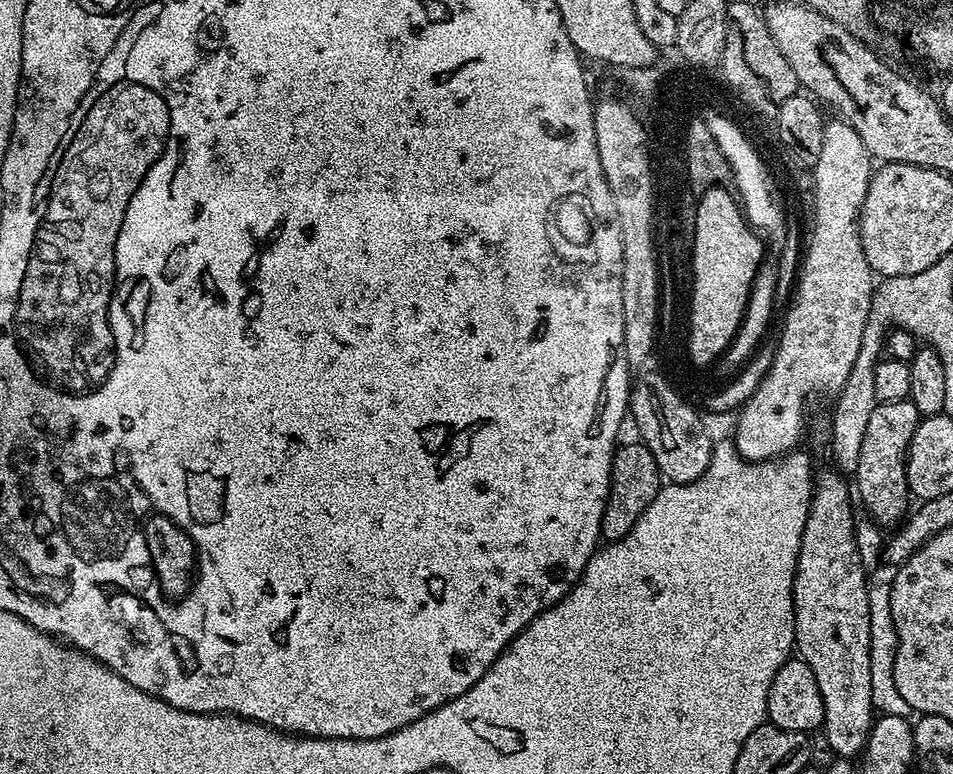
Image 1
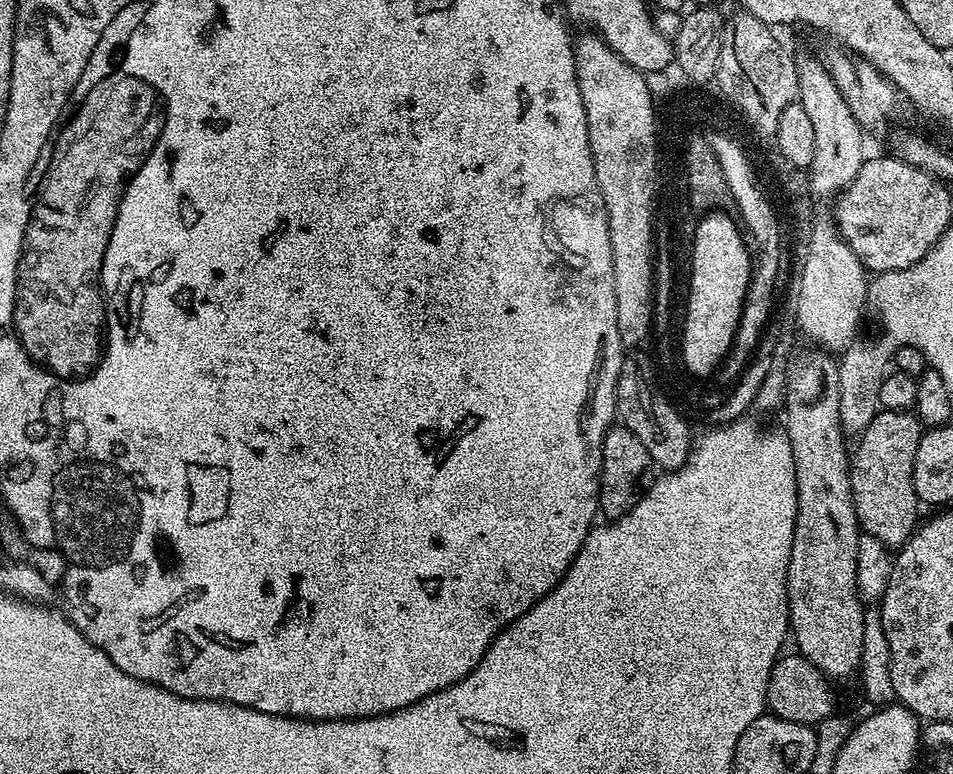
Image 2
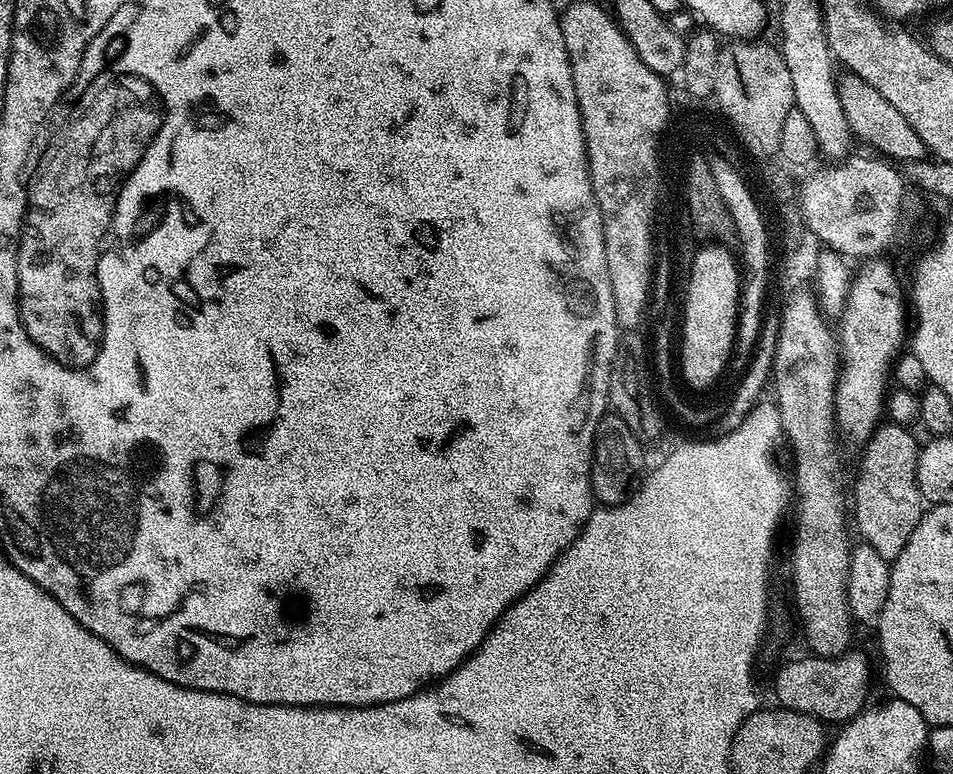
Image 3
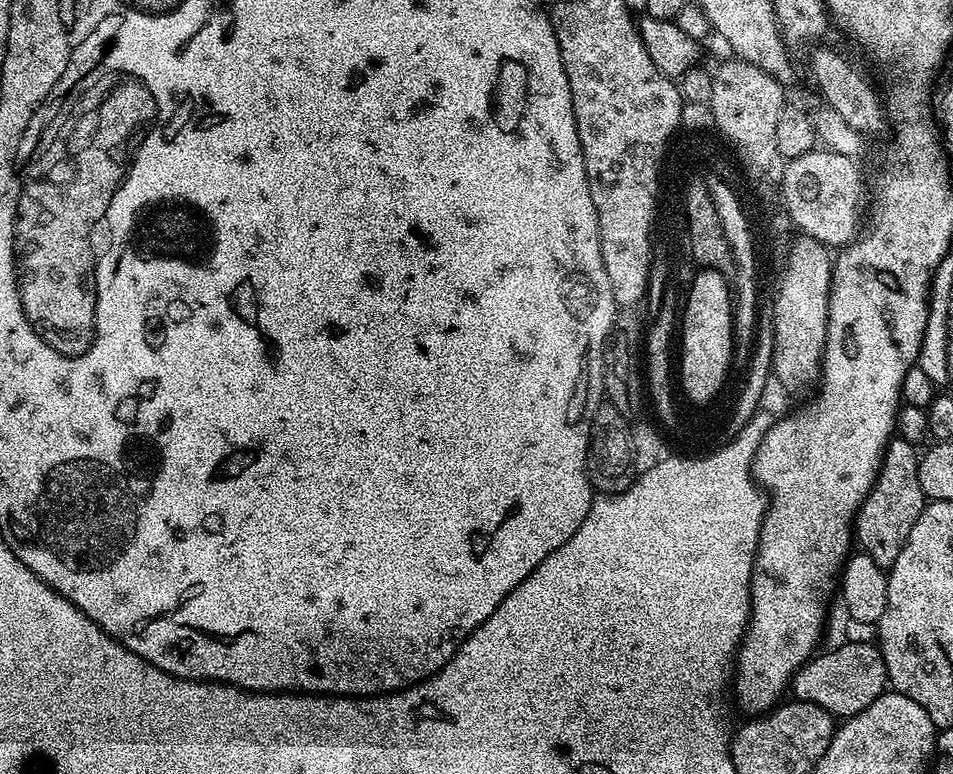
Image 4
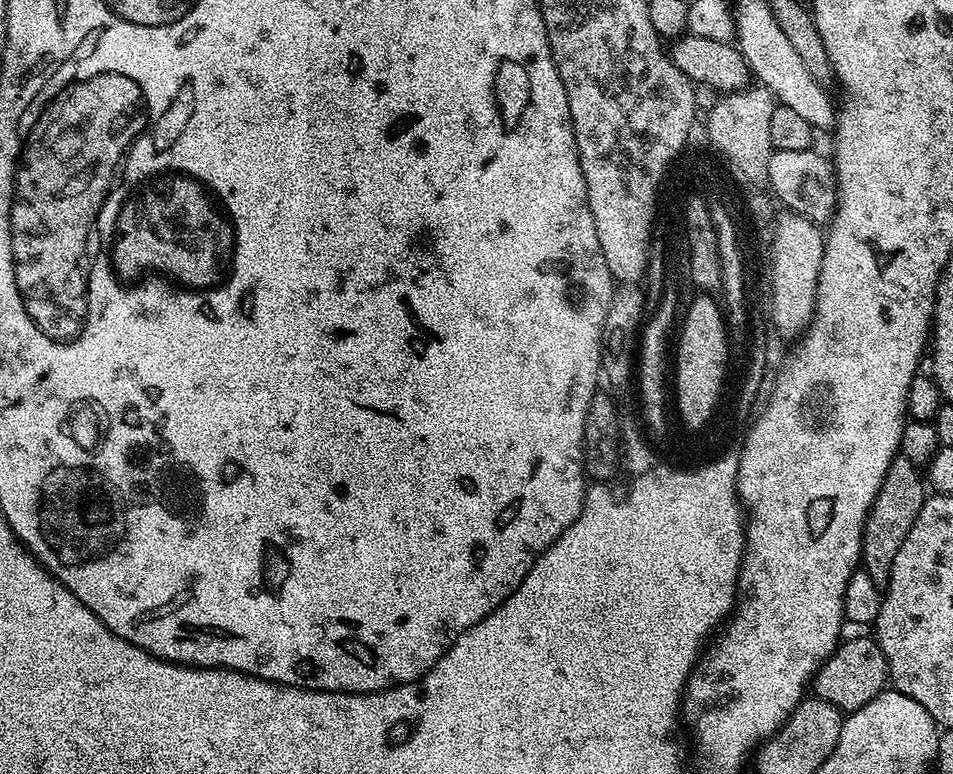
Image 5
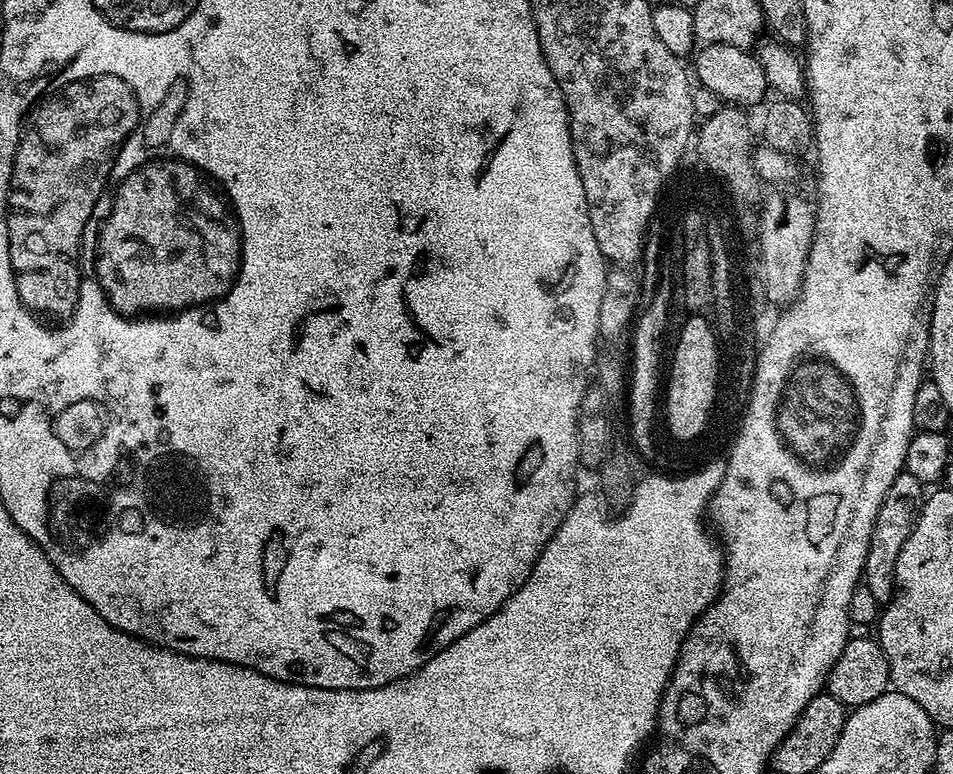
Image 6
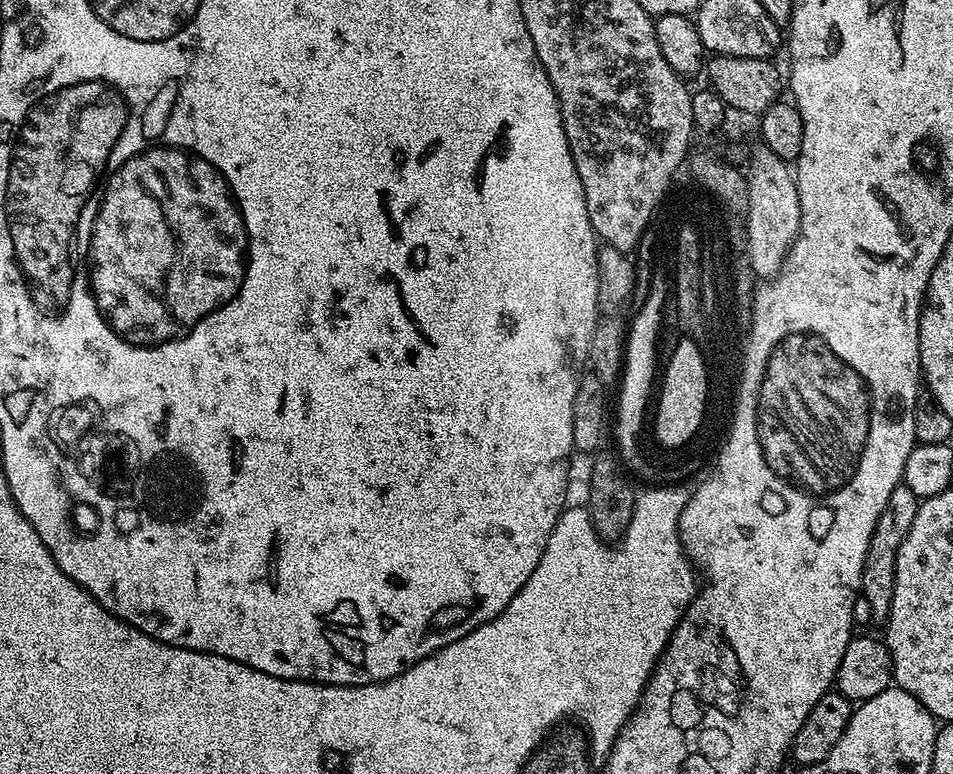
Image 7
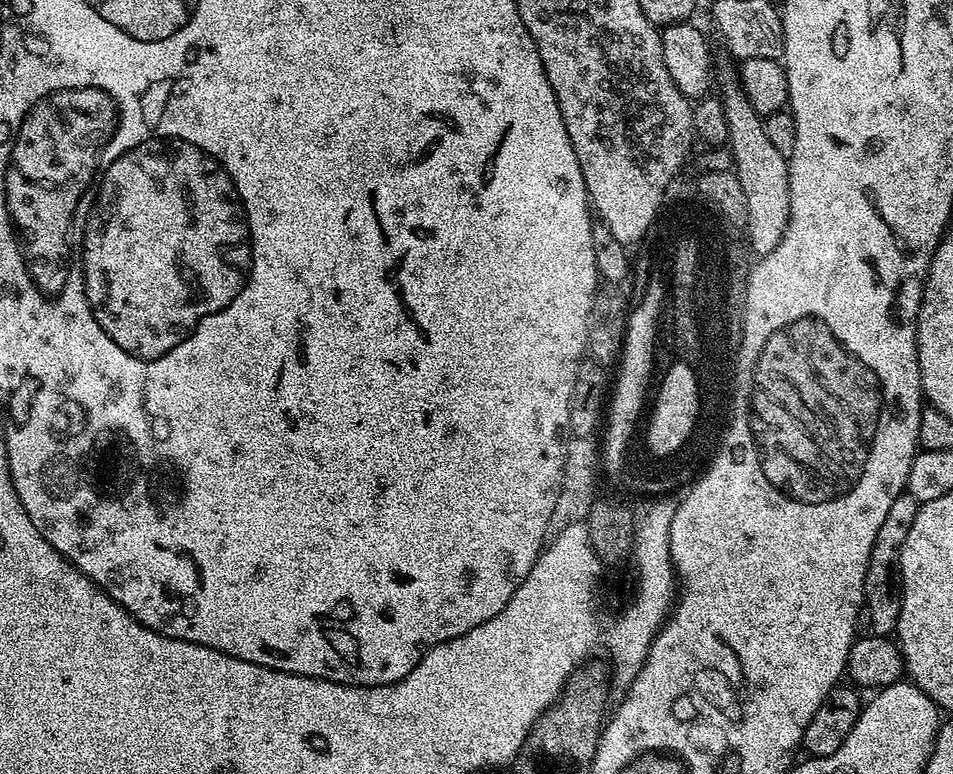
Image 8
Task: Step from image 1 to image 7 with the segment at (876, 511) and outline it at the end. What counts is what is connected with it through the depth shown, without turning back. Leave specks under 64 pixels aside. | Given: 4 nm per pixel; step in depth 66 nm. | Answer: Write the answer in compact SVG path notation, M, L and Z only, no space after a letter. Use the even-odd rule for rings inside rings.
M902 482L896 487L894 494L890 494L890 502L886 502L886 510L882 510L882 514L874 526L874 534L870 538L870 546L866 550L866 562L860 583L862 596L870 604L873 621L887 621L892 609L898 550L902 550L902 542L906 542L906 534L910 534L910 526L914 522L914 514L918 514L920 501L920 497L914 494L914 490L910 490Z

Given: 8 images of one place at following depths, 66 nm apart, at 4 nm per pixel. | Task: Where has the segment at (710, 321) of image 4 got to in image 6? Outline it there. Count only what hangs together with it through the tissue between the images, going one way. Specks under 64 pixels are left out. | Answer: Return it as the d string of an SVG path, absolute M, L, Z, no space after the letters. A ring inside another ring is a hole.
M696 319L689 322L684 333L680 340L678 362L672 371L669 401L662 407L662 420L668 423L669 437L673 441L703 430L704 416L708 416L708 408L712 405L712 384L716 384L716 348L712 348L710 330Z

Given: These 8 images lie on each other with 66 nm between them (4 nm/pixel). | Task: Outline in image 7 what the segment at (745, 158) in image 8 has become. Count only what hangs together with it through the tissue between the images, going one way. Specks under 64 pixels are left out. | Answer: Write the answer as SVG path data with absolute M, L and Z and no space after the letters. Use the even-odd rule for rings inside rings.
M756 146L756 160L752 171L752 256L756 256L756 268L760 272L772 272L776 264L781 264L788 258L788 252L796 237L800 235L800 219L802 210L800 209L800 199L798 198L798 186L793 169L782 158L774 154L771 149L765 146Z

